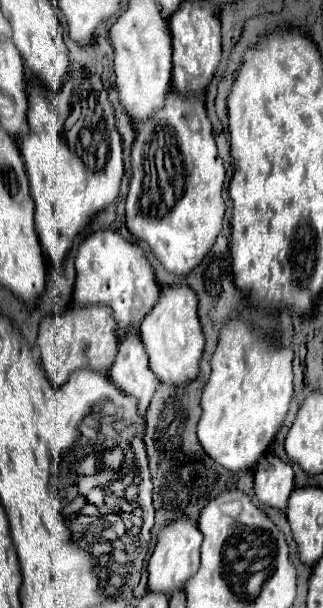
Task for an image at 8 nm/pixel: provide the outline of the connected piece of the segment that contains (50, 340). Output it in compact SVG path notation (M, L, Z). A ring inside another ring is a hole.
M106 306L68 308L58 318L44 318L38 330L38 346L46 376L54 388L62 388L74 370L90 368L106 374L118 352L118 334L112 326L112 312Z

